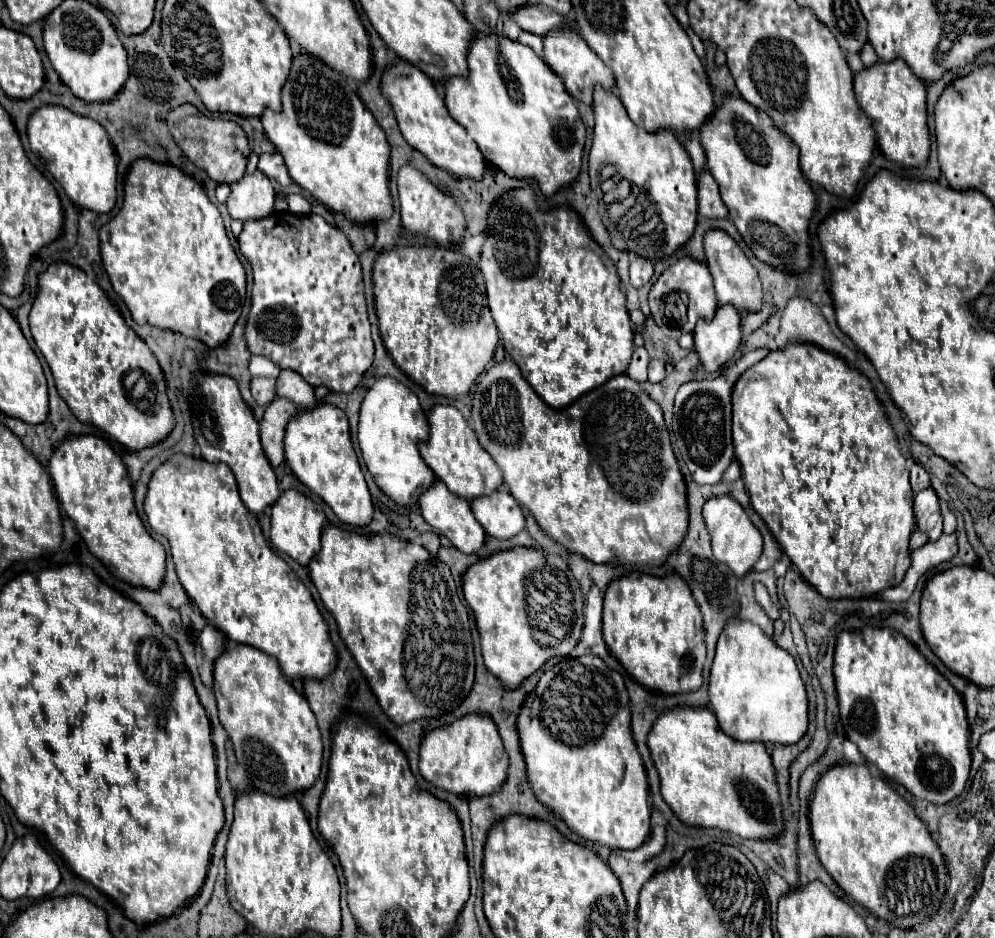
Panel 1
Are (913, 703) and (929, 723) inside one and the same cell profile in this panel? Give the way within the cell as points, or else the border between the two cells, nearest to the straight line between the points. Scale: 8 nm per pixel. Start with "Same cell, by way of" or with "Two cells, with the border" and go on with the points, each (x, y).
Same cell, by way of (928, 708)

